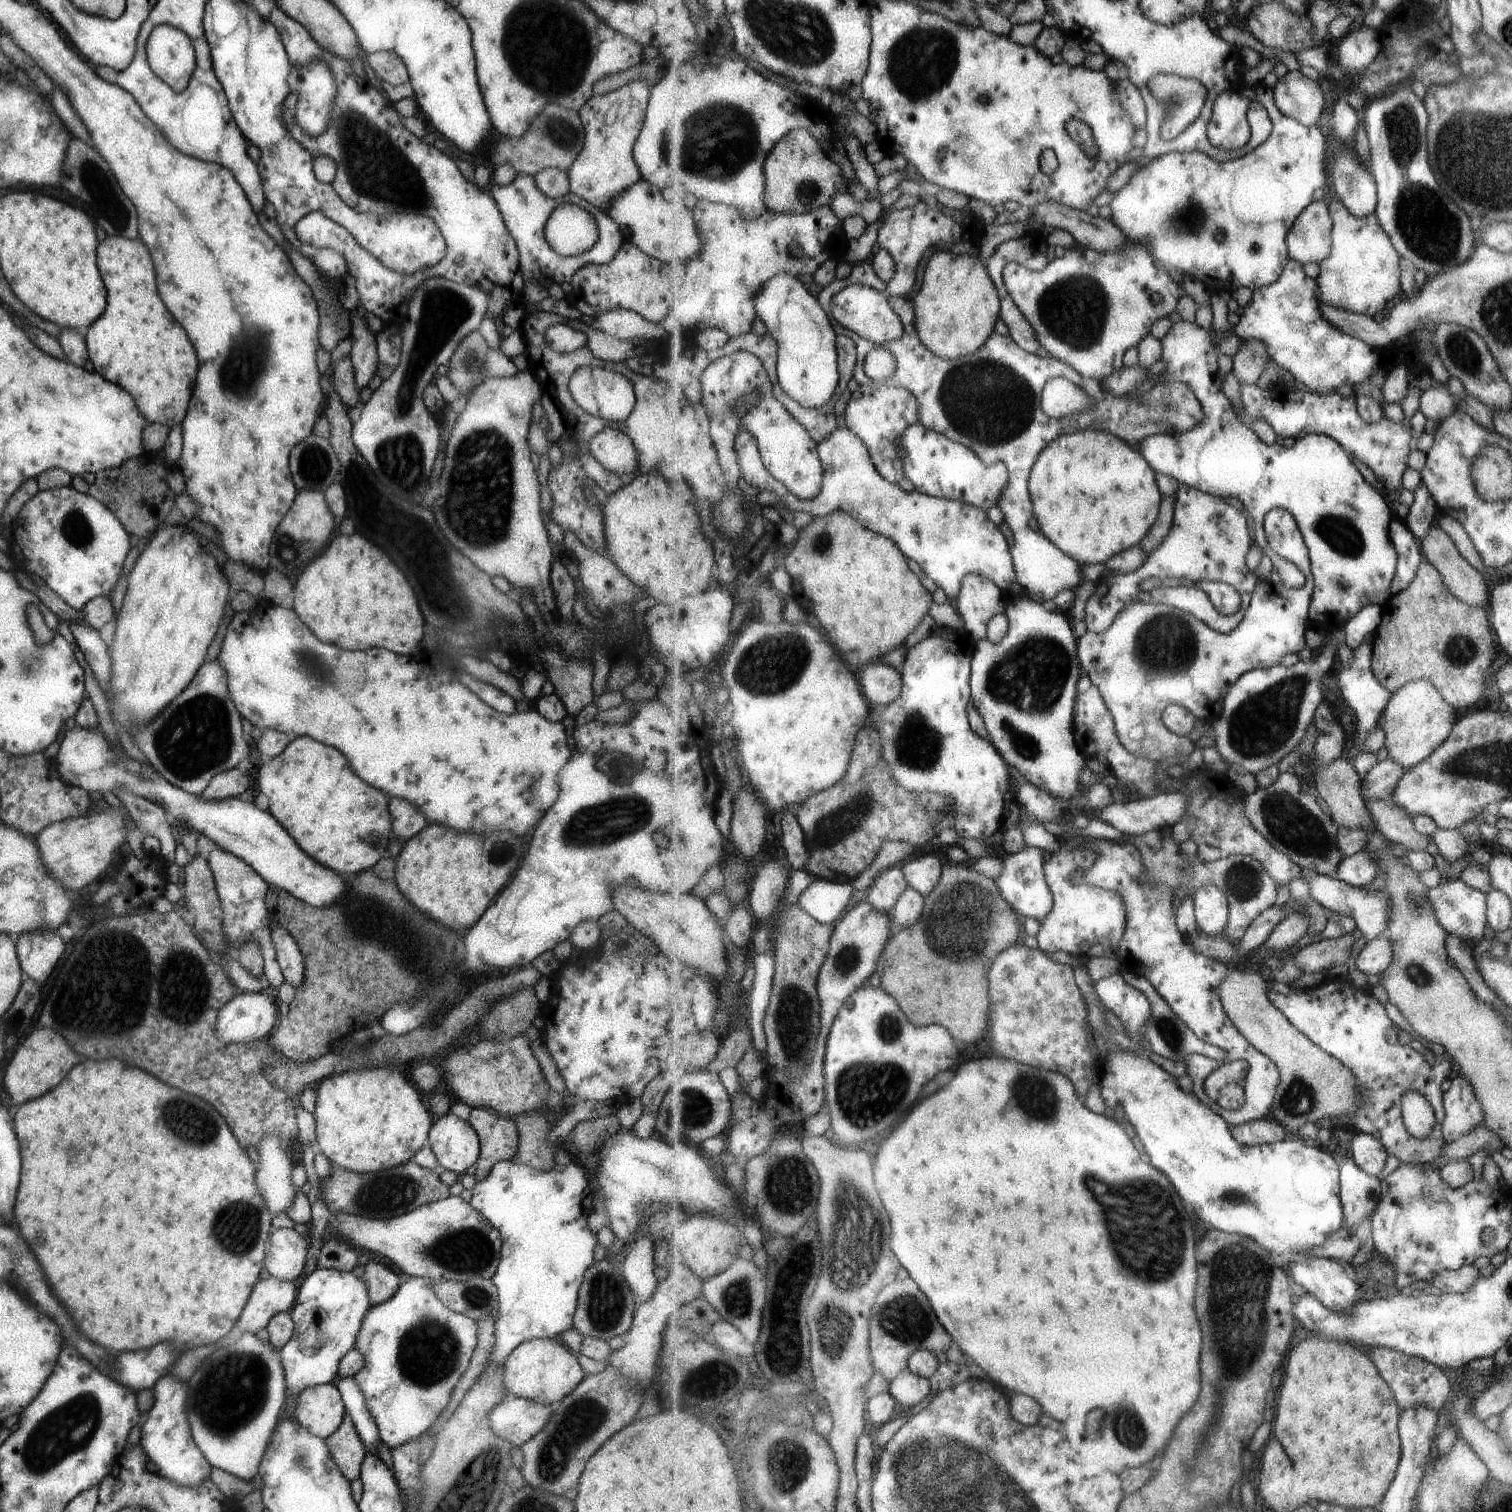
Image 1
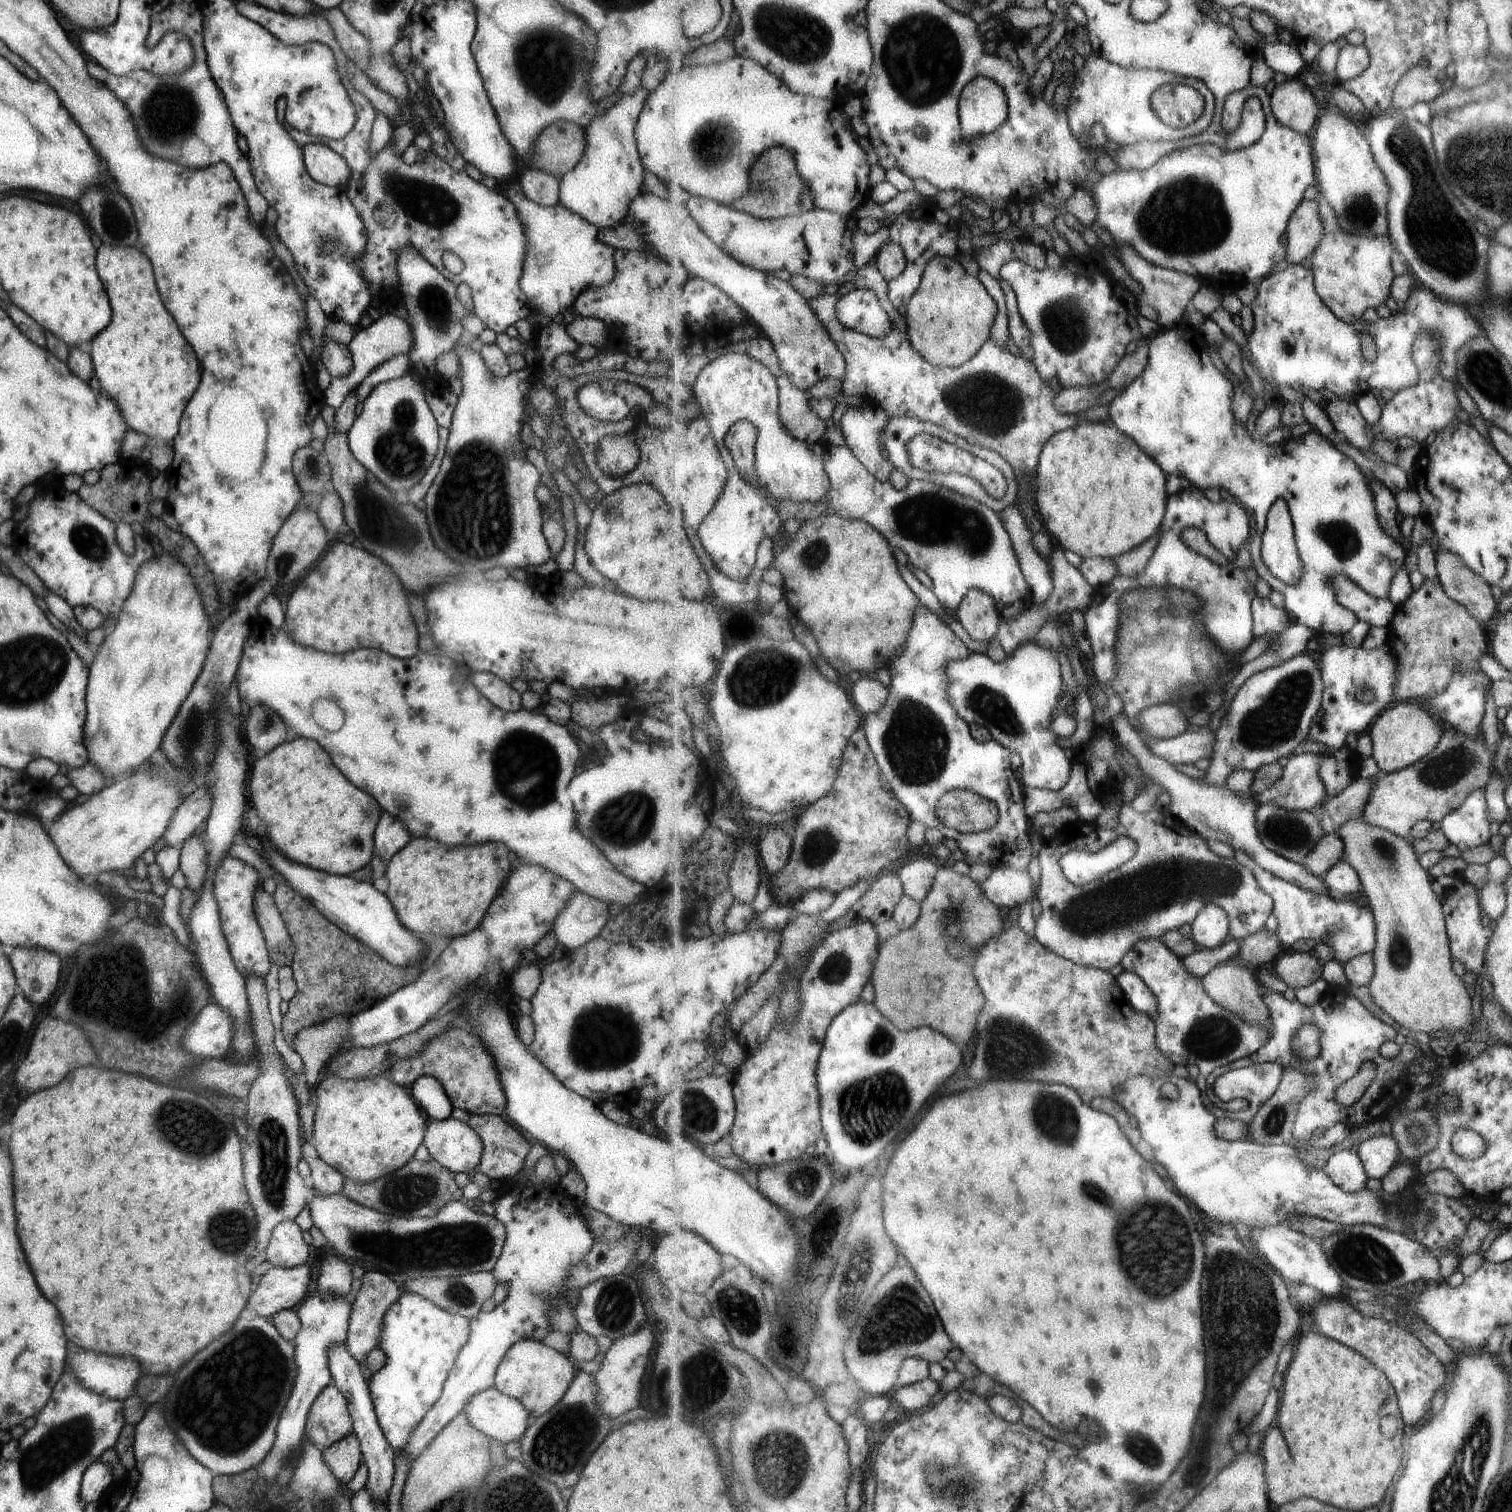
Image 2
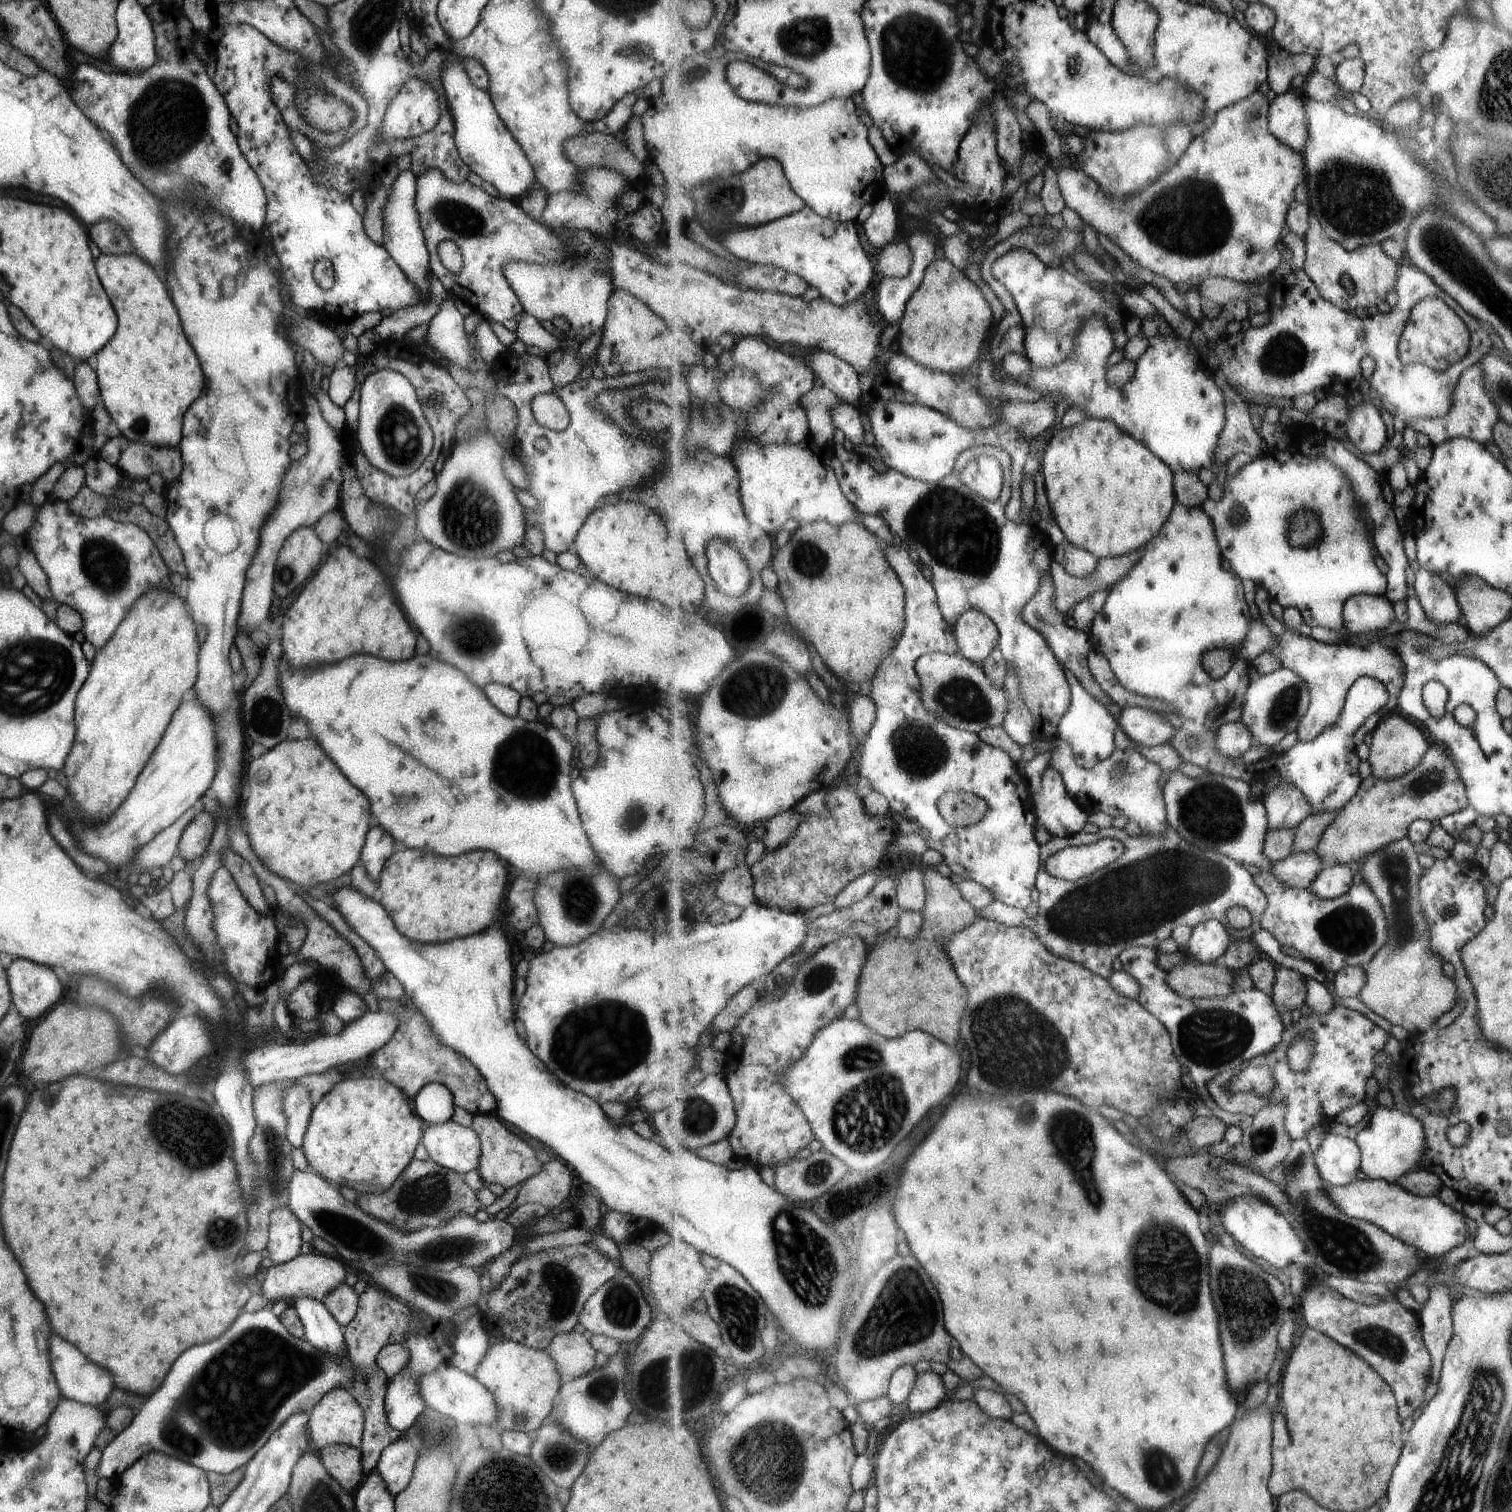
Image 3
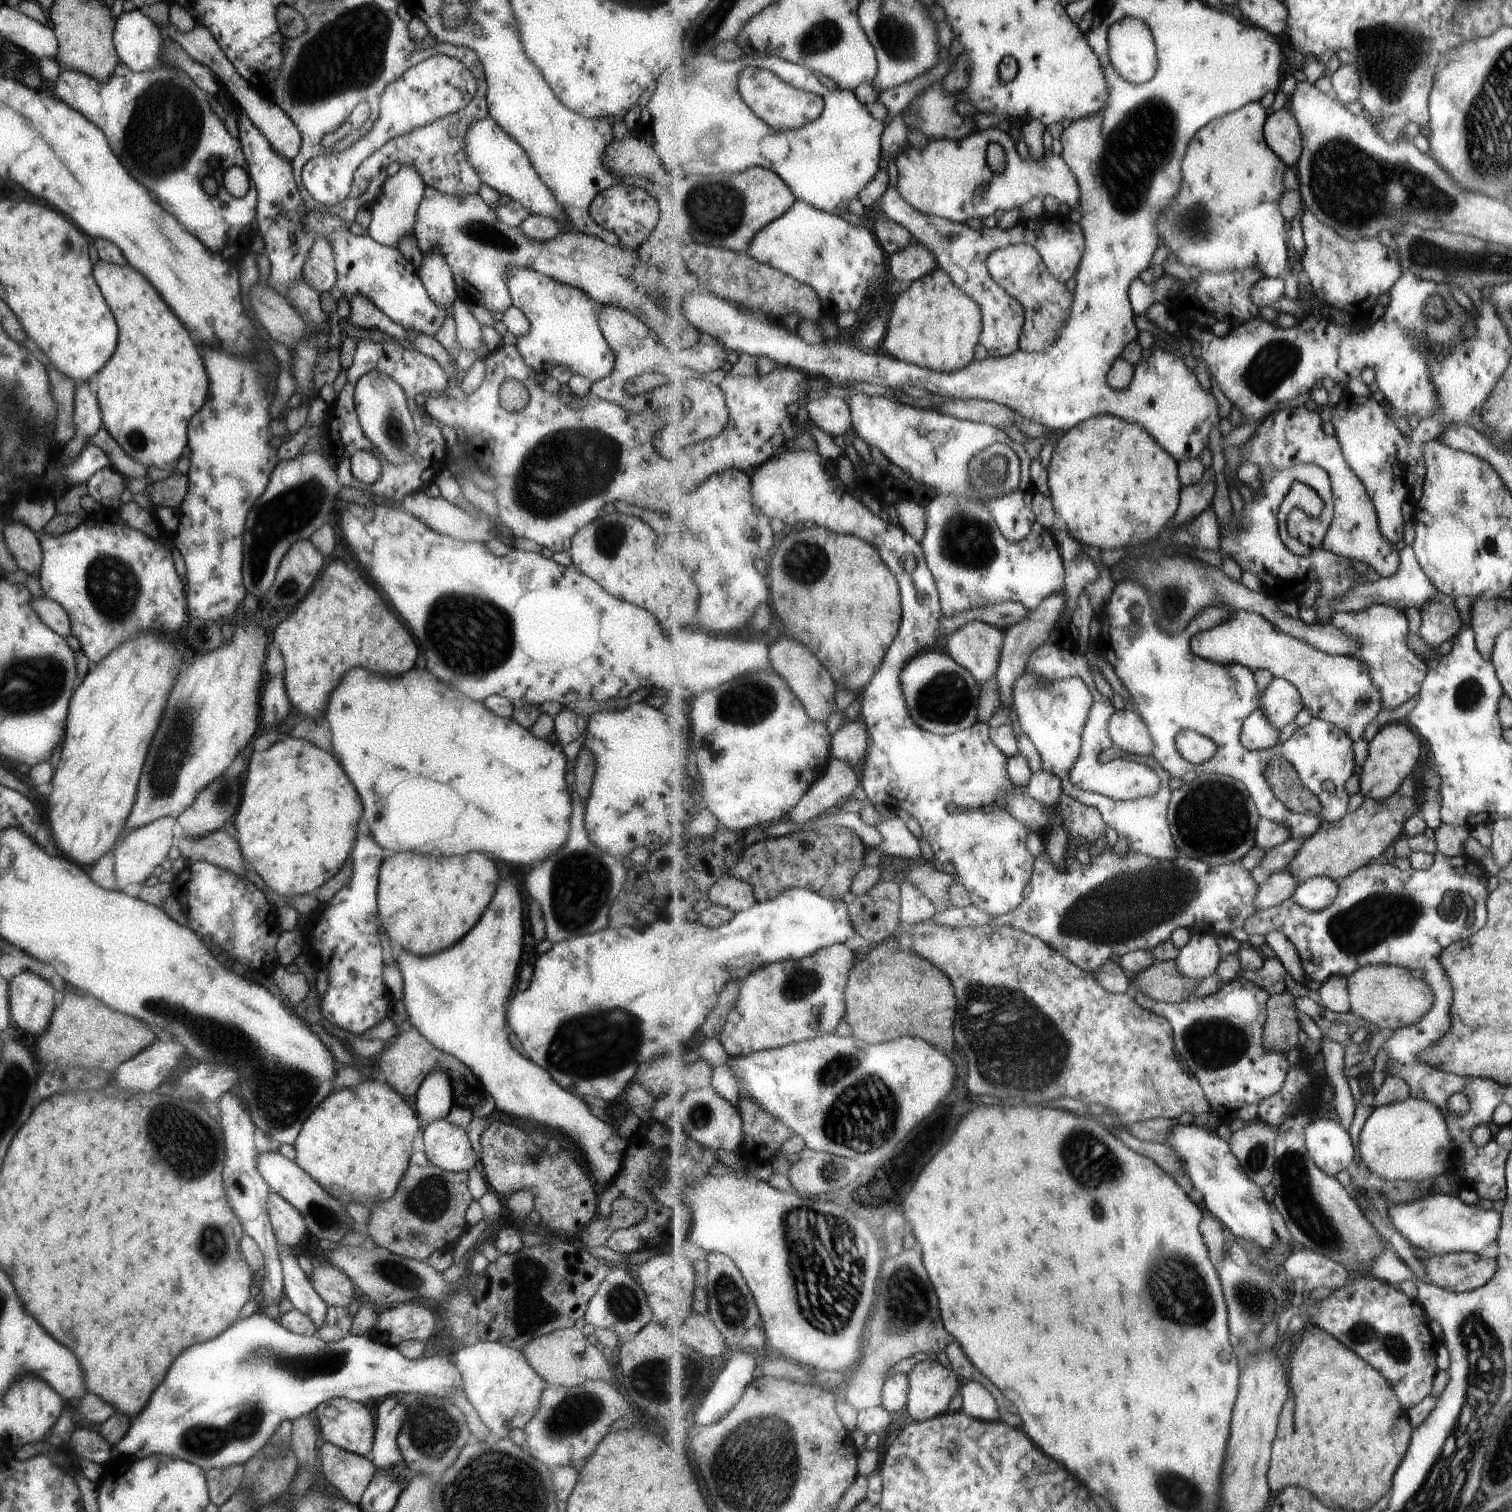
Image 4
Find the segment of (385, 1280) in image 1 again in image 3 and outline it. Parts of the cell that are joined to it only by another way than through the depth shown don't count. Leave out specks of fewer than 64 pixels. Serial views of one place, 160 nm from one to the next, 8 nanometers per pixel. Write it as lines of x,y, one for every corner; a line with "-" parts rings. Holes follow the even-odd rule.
368,1281
364,1291
358,1294
358,1303
351,1320
342,1327
342,1337
346,1346
346,1354
354,1371
353,1380
344,1388
359,1403
363,1411
363,1430
360,1445
361,1470
366,1475
378,1461
380,1452
391,1444
398,1436
399,1431
388,1422
384,1410
384,1394
386,1389
386,1374
376,1365
376,1356
379,1350
389,1343
401,1342
405,1333
417,1332
421,1322
414,1318
414,1310
401,1300
377,1288

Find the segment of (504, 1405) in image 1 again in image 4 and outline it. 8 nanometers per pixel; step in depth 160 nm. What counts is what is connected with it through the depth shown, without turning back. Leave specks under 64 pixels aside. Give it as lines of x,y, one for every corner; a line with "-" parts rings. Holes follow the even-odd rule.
255,1311
246,1318
237,1319
231,1326
221,1331
221,1334
213,1340
207,1340
203,1344
195,1344
189,1346
187,1350
183,1350
173,1364
169,1366
169,1372
165,1374
163,1382
156,1386
147,1401
147,1404
133,1417
127,1432
110,1447
110,1458
113,1460
116,1456
126,1456
129,1460
143,1458
150,1454
165,1455
181,1459
182,1461
198,1466
201,1470
207,1469
224,1469
233,1465
243,1465
249,1460
265,1443
266,1440
276,1431
281,1421
295,1420
297,1417
307,1415
313,1411
317,1404
325,1402
333,1397
343,1397
360,1403
369,1403
372,1399
381,1398
381,1396
396,1395
405,1398
403,1394
419,1394
419,1396
435,1397
438,1399
448,1400
455,1390
462,1390
462,1378
456,1366
452,1363
450,1352
433,1351
433,1356
419,1359
406,1359
401,1356
400,1352
394,1347
394,1341
389,1343
377,1342
367,1335
351,1335
347,1333
343,1338
336,1341
324,1341
314,1335
296,1335
285,1330
274,1318
270,1318
265,1313

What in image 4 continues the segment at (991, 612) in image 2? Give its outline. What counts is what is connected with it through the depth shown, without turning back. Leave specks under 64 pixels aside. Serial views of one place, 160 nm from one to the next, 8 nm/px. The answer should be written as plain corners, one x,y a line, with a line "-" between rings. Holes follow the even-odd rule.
971,621
959,627
945,642
944,649
953,660
968,668
979,684
987,683
997,675
1000,667
1002,652
1004,651
1005,632
992,624
983,621

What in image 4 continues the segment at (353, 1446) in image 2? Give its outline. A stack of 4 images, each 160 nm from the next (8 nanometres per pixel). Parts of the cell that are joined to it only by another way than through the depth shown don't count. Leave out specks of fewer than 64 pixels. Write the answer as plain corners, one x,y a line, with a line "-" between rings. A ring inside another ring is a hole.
328,1442
320,1446
318,1457
326,1486
346,1501
357,1505
376,1471
369,1457
343,1450

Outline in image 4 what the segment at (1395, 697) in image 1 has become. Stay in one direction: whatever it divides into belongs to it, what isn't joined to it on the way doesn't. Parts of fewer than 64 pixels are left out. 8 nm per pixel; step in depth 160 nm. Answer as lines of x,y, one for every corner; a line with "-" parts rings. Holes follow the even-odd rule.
1383,722
1379,731
1369,743
1369,753
1363,766
1363,772
1358,777
1357,788
1365,798
1373,797
1375,800
1388,799
1400,790
1404,780
1411,776
1417,762
1421,758
1421,742
1408,722

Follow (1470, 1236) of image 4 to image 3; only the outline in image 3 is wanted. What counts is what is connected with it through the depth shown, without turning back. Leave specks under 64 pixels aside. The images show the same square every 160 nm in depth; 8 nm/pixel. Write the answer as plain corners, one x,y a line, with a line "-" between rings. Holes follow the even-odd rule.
1381,1179
1357,1180
1344,1187
1331,1185
1329,1181
1323,1181
1323,1185
1324,1192
1339,1210
1350,1217
1379,1225
1395,1238
1421,1249
1425,1254
1443,1256
1469,1237
1461,1216
1463,1213
1443,1204
1438,1196
1418,1197
1399,1183

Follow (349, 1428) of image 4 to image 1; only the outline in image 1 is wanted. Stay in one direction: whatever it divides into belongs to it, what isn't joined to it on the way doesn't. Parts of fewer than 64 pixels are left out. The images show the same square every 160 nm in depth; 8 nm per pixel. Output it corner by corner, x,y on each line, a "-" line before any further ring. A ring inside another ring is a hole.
329,1382
305,1387
297,1395
293,1419
309,1434
324,1440
339,1426
344,1410
337,1387

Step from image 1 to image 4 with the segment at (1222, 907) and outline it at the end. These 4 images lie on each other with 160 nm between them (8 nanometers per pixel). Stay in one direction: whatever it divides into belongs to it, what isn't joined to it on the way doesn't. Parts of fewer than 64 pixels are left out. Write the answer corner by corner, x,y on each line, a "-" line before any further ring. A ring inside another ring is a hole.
1194,932
1187,946
1184,946
1176,958
1178,967
1188,979
1206,979
1218,972
1221,964
1221,948
1215,933

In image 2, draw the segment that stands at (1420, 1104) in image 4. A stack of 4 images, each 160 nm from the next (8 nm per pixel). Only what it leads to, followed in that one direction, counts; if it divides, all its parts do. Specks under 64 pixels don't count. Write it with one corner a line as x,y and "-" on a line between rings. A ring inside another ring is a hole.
1380,1134
1369,1137
1358,1147
1358,1154
1364,1162
1365,1172
1372,1179
1385,1179
1401,1158
1400,1142
1394,1135

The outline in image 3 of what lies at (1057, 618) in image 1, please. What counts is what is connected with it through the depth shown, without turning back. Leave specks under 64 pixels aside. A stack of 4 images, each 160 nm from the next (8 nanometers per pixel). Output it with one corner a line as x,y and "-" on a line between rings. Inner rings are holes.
961,652
923,655
917,660
916,669
924,684
922,693
926,707
947,724
975,734
1004,726
1009,706
1005,688
996,685
981,665
-
1047,766
1041,784
1039,793
1033,794
1039,824
1053,837
1070,837
1080,833
1087,826
1090,813
1069,796
1062,774

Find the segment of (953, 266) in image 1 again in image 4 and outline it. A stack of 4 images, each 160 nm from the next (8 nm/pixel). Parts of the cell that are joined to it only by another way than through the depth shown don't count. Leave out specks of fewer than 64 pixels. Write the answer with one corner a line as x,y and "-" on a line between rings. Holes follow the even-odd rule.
938,266
923,279
911,283
892,304
883,346
895,359
942,373
961,370
974,361
975,348
980,343
981,333
984,331
981,308
963,288
957,286
944,268

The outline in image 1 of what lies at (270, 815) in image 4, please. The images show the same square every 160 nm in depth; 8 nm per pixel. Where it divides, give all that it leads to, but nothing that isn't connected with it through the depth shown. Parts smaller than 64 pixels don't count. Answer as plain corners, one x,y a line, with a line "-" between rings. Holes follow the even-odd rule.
296,736
279,756
274,756
268,764
260,765
257,788
267,796
269,814
277,818
307,856
337,874
354,874
371,869
386,854
387,842
391,838
387,798
377,792
377,788
359,780
353,770
347,768
347,760
341,752
335,752
335,748
323,746
309,737

